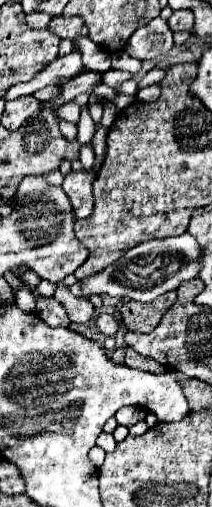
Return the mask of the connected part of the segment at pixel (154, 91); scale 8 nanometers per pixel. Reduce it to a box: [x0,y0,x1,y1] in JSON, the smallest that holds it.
[136,85,161,103]

